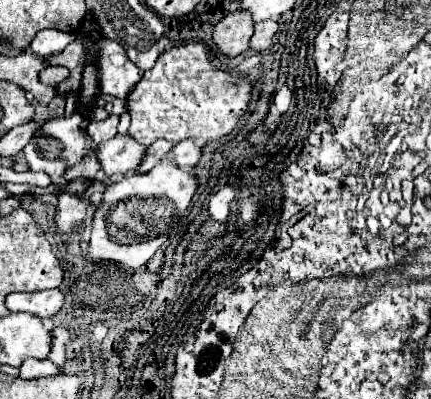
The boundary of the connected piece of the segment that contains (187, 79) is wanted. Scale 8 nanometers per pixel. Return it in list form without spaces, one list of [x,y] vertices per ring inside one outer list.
[[[186,43],[160,53],[152,69],[144,73],[134,91],[126,97],[126,109],[132,117],[130,137],[150,145],[156,139],[178,143],[184,139],[214,141],[234,129],[244,115],[252,93],[248,79],[232,77],[208,61],[202,43]]]

